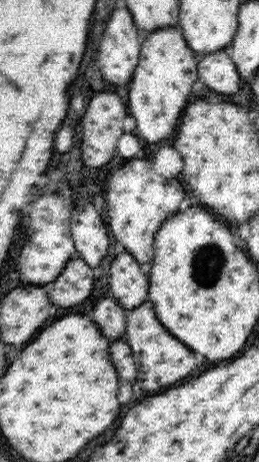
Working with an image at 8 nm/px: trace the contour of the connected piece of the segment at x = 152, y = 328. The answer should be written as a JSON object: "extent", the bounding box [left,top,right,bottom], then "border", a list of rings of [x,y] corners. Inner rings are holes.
{"extent":[125,298,199,395],"border":[[[149,298],[135,308],[126,310],[125,338],[133,349],[133,357],[137,363],[138,374],[135,386],[141,395],[153,394],[161,388],[166,389],[167,386],[171,388],[171,386],[182,384],[189,380],[193,370],[197,370],[197,366],[199,366],[197,354],[165,328],[155,313],[155,305]]]}

